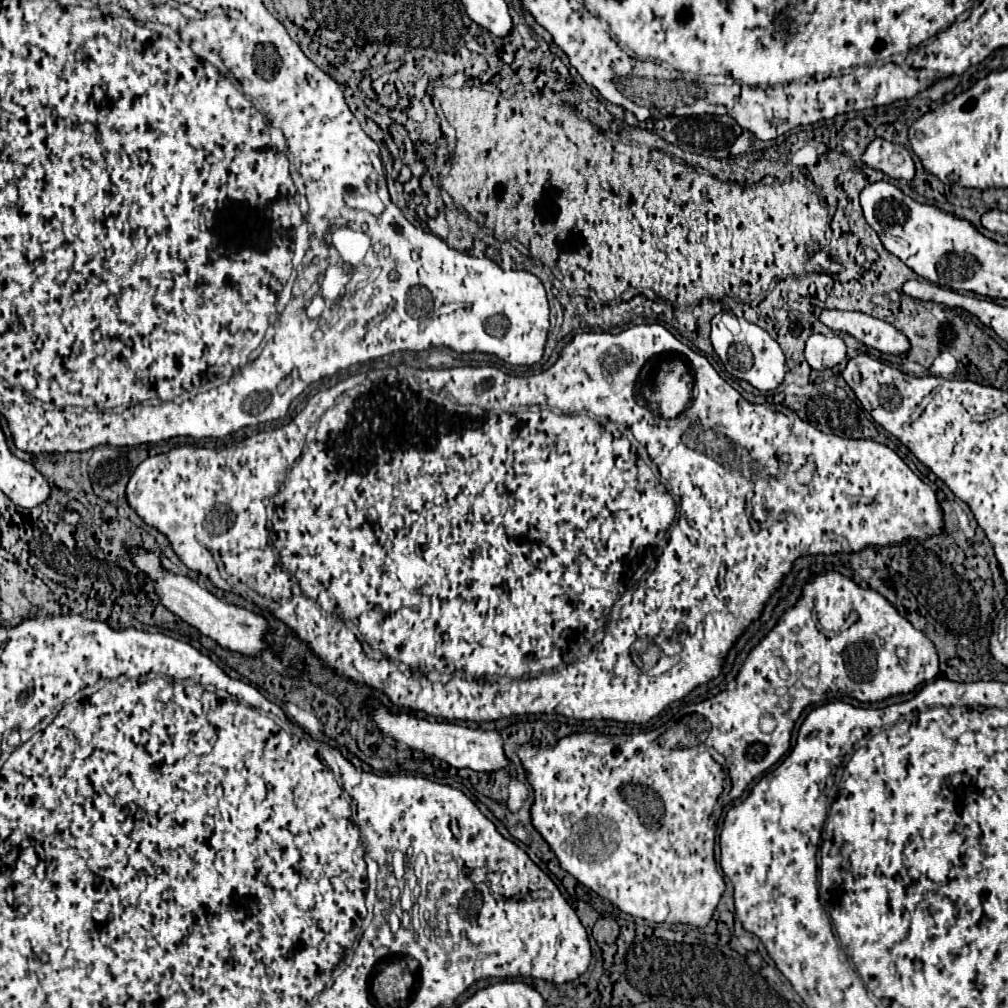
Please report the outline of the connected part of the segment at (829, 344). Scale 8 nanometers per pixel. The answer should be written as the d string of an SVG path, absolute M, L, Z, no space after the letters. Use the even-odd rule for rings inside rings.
M812 335L806 341L804 355L812 369L832 369L846 359L846 343L838 335Z

